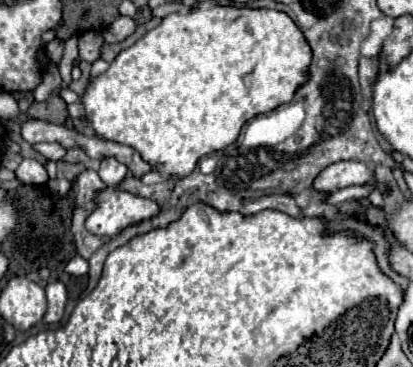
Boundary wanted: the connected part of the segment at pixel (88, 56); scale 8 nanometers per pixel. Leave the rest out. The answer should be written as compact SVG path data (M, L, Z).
M87 31L79 37L79 55L83 61L93 63L95 59L99 59L99 49L103 45L103 37L101 33L95 31Z

